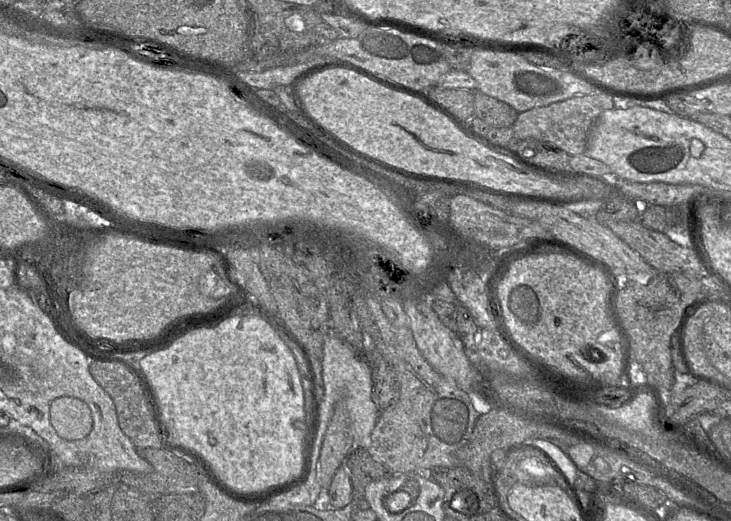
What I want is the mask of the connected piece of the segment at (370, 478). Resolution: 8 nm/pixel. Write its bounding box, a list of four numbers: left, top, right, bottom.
[344,447,389,497]

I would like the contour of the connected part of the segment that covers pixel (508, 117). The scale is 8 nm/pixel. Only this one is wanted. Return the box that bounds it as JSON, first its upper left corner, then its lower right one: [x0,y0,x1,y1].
[474,91,519,127]

